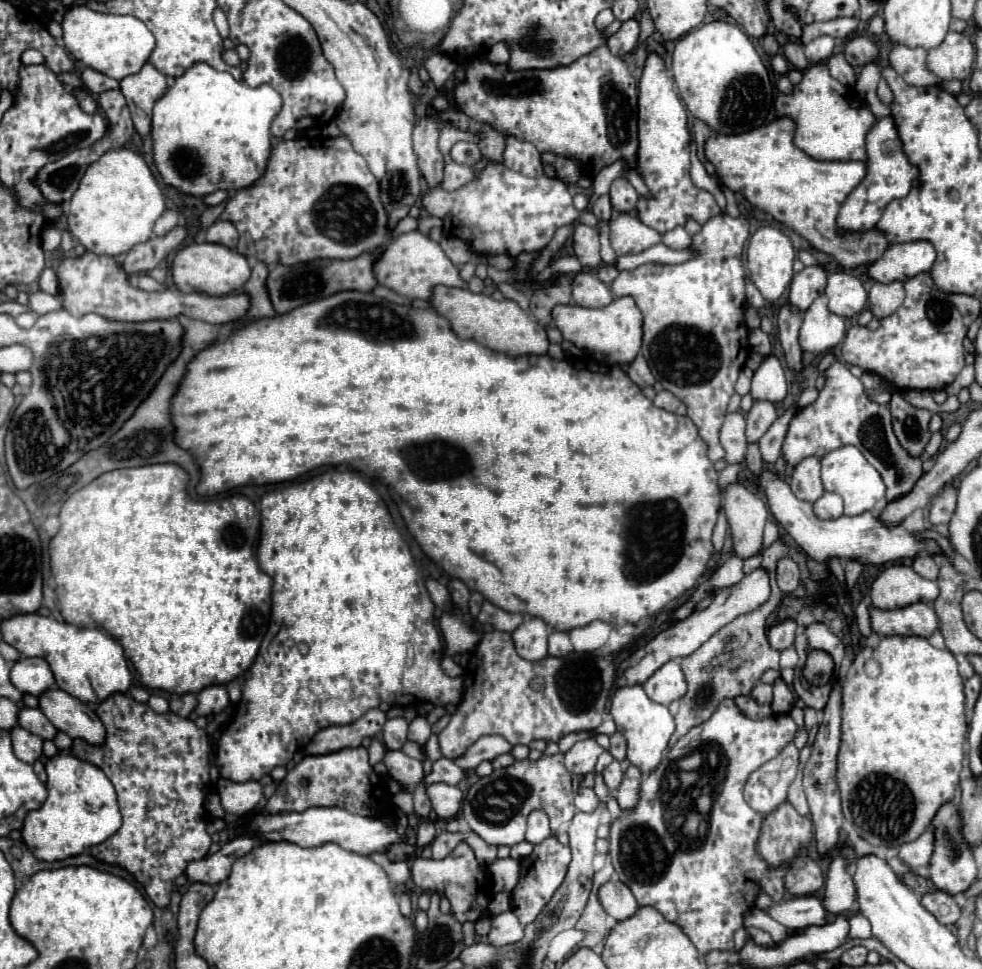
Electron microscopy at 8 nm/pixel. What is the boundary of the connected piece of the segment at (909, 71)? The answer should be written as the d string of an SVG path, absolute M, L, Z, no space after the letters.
M897 44L889 54L889 64L901 74L911 86L937 86L939 78L927 70L927 50L925 48L907 48Z

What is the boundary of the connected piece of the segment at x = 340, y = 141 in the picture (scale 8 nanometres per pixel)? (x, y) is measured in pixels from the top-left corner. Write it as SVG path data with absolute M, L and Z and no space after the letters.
M337 136L331 144L311 146L307 140L287 140L279 142L269 156L267 168L263 176L247 186L241 188L229 202L225 212L221 214L223 220L229 220L237 226L239 244L237 252L245 254L247 258L261 260L265 264L281 262L285 266L293 266L299 262L309 262L317 258L341 258L351 260L365 252L373 252L375 248L385 246L389 240L417 230L417 220L411 216L401 218L397 228L389 228L389 214L379 198L379 182L367 168L363 156L359 156L347 136Z

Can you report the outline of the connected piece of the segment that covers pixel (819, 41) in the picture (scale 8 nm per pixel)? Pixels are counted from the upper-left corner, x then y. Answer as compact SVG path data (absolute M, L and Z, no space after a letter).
M819 36L813 42L805 44L805 56L811 62L825 62L827 58L833 56L833 48L835 48L835 40L831 36Z

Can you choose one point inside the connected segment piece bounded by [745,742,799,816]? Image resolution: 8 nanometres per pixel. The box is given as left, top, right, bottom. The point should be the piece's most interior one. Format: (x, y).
(766, 789)

